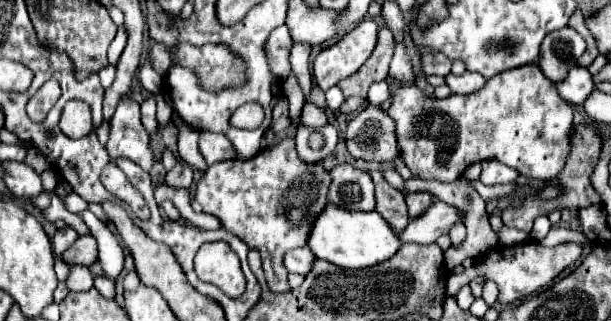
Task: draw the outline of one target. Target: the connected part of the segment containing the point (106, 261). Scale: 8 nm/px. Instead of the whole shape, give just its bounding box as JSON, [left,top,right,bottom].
[78,210,124,280]

